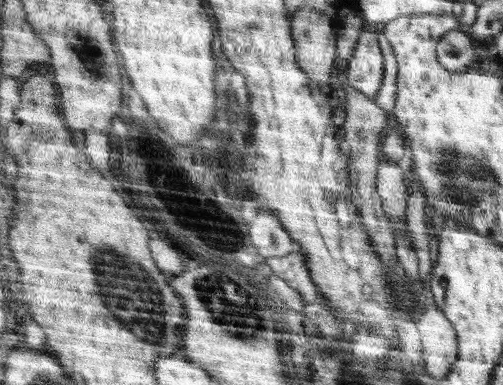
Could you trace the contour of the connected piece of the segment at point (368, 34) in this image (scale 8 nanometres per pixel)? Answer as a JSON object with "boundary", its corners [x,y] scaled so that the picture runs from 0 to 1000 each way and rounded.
{"boundary":[[[728,73],[714,94],[690,203],[698,226],[734,257],[746,257],[761,213],[763,148],[746,73]]]}

